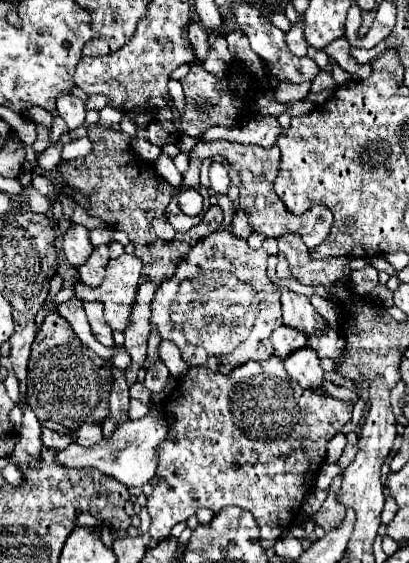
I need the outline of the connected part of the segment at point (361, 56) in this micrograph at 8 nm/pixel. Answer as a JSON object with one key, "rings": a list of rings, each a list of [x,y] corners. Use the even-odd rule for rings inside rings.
{"rings":[[[378,45],[372,47],[372,49],[356,49],[356,47],[352,47],[352,49],[350,49],[350,55],[352,55],[360,65],[372,63],[372,61],[378,57]]]}

